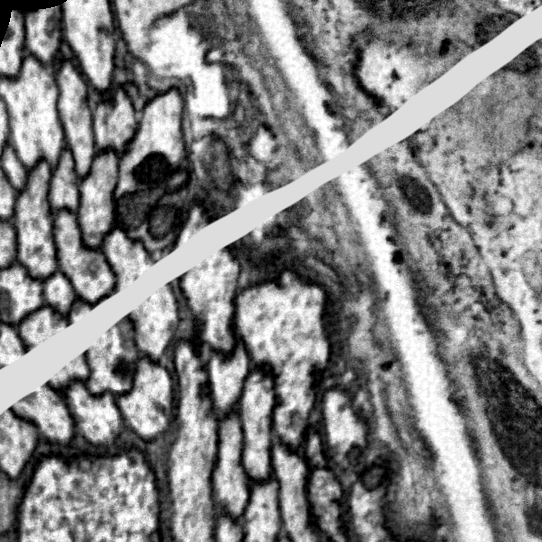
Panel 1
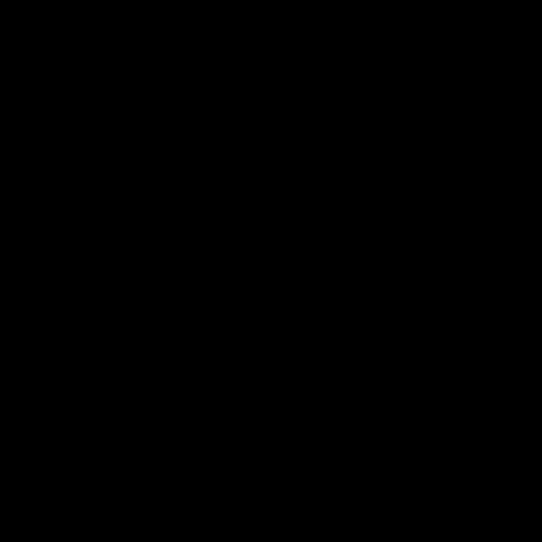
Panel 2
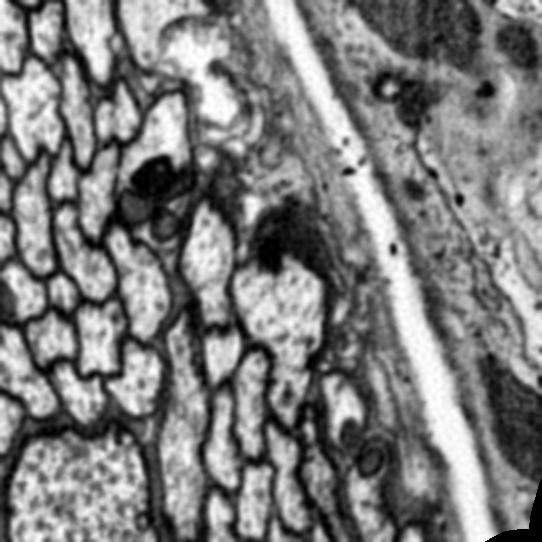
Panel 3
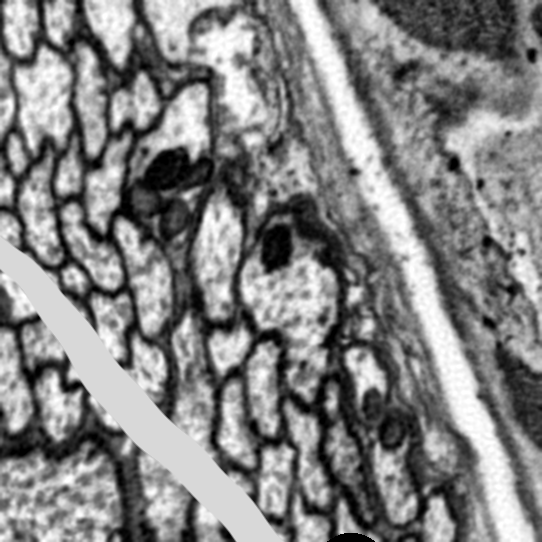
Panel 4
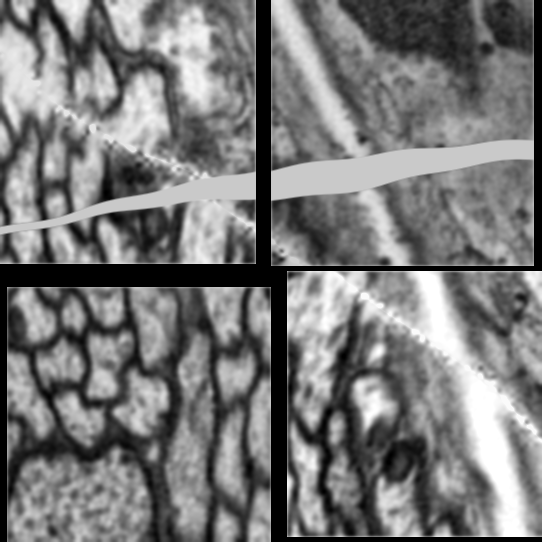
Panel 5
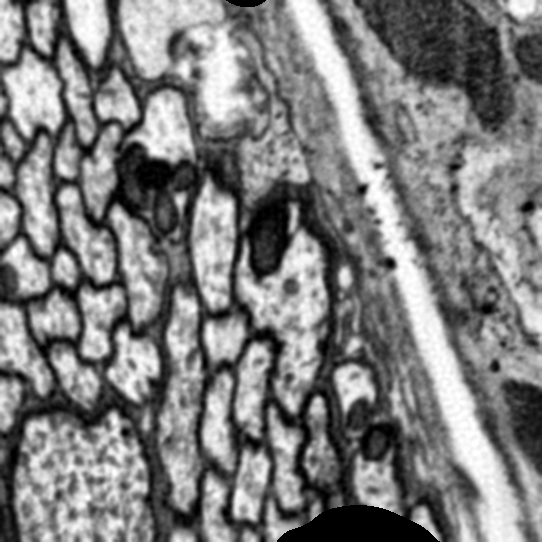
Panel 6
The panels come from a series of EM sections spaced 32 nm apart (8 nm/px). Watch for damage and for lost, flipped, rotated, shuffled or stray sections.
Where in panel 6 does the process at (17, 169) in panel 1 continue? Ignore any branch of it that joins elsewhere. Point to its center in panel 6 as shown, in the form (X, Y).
(15, 146)

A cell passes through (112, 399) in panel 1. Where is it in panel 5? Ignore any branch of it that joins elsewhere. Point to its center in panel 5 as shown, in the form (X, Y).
(85, 423)

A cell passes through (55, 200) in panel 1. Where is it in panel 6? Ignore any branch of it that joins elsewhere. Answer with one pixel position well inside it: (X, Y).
(67, 158)

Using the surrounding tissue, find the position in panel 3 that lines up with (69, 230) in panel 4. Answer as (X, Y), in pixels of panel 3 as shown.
(61, 231)

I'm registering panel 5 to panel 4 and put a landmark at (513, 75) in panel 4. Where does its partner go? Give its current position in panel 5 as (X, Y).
(467, 71)

